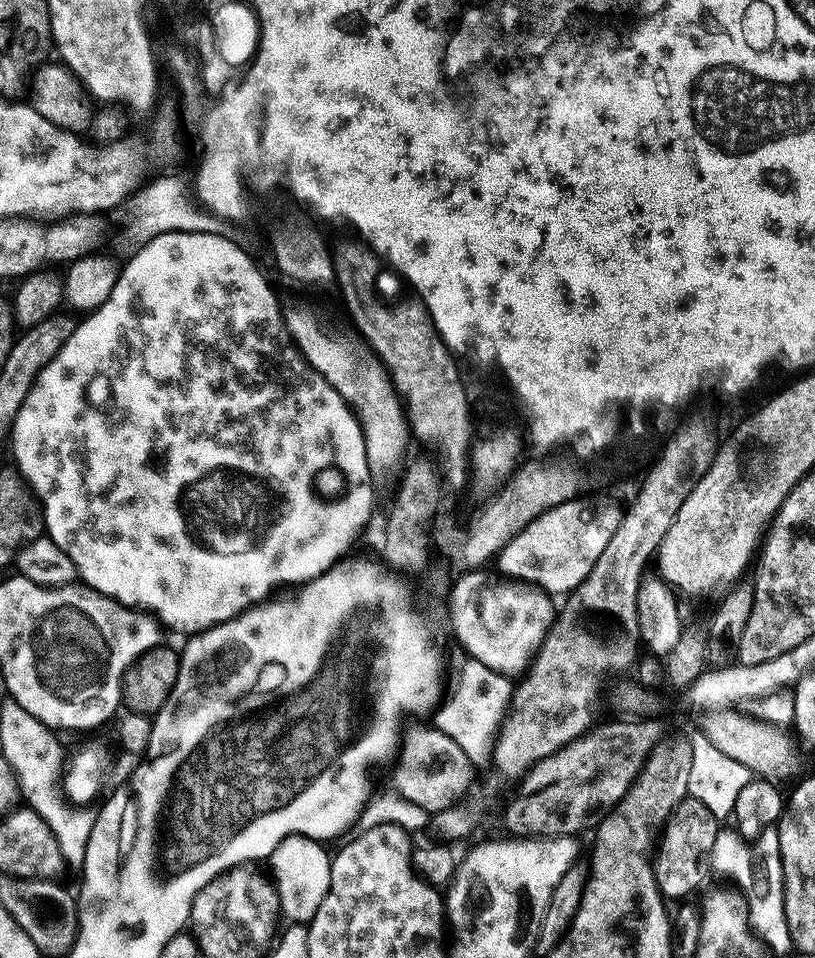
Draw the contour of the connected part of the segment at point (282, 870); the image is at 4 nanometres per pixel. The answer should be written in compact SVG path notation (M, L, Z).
M287 836L272 851L271 863L276 863L270 871L271 879L280 896L280 911L288 922L307 922L314 918L318 906L322 906L322 898L326 898L330 886L330 852L318 840L308 836Z

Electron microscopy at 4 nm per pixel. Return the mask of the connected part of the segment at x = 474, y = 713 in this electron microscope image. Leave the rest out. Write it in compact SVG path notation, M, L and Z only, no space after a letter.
M467 659L460 672L458 686L450 700L435 711L433 727L452 738L462 747L466 756L476 768L492 760L493 740L499 731L503 718L511 703L513 683L500 672L490 670L484 663Z

